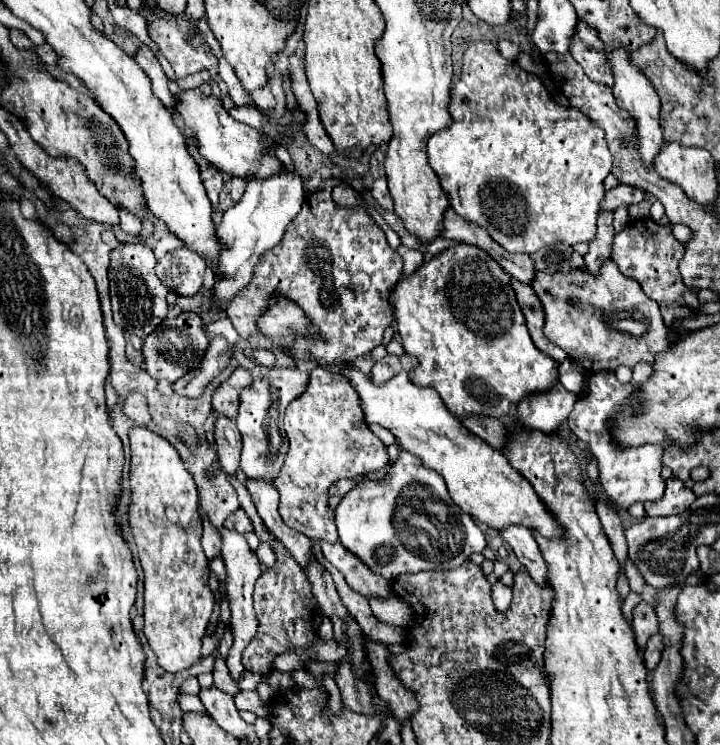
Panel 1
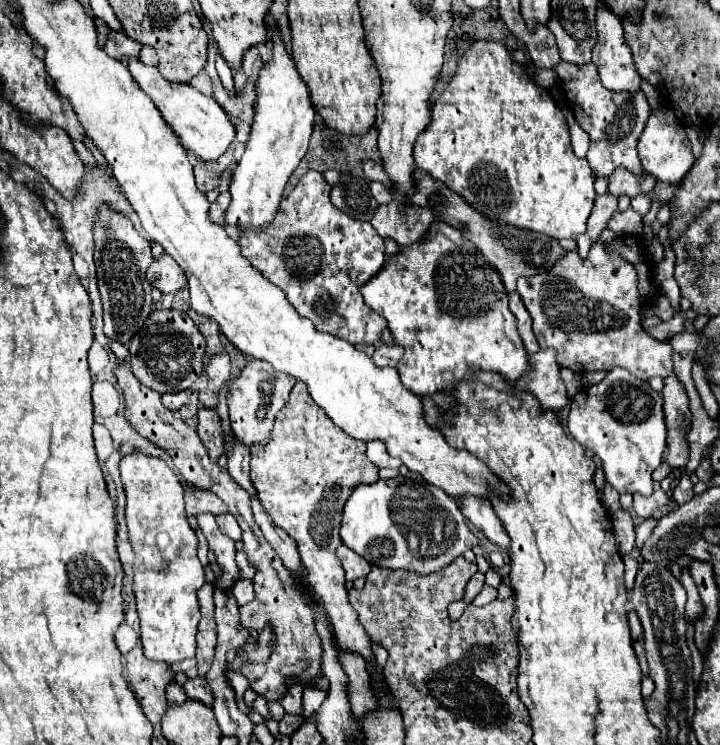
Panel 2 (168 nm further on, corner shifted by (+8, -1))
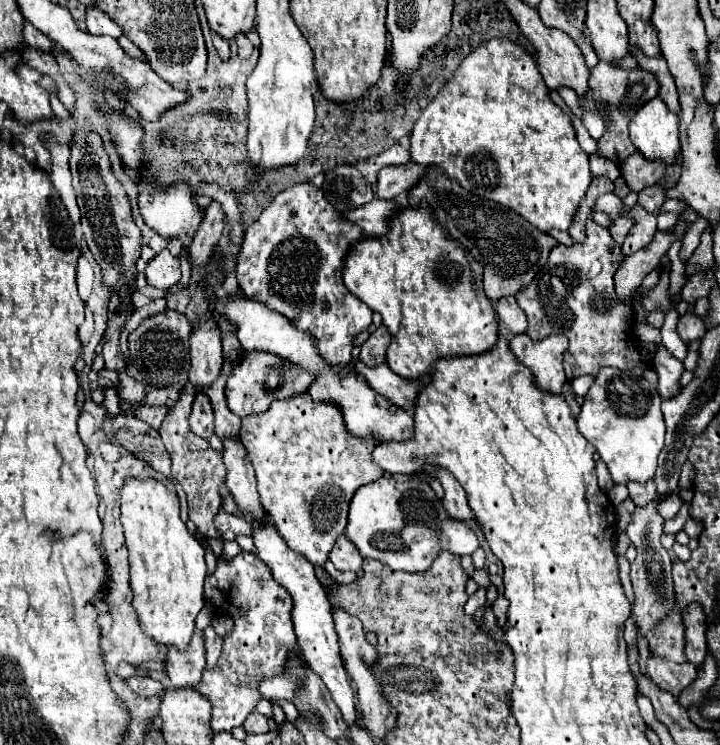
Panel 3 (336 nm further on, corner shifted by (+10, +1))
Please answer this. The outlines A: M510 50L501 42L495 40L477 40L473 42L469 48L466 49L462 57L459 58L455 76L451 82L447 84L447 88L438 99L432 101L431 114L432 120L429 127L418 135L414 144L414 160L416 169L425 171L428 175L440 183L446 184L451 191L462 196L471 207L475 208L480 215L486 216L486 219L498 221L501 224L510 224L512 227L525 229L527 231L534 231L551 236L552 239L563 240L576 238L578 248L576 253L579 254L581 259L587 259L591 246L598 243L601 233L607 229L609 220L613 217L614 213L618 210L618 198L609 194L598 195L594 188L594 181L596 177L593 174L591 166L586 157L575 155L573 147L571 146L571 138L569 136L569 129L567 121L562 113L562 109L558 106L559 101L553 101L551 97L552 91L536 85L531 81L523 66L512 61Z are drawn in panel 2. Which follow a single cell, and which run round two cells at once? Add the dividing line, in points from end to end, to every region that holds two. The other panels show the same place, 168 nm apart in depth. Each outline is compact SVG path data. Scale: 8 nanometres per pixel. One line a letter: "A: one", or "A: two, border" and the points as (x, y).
A: two, border (598, 195), (594, 199), (587, 217), (585, 229), (575, 237)

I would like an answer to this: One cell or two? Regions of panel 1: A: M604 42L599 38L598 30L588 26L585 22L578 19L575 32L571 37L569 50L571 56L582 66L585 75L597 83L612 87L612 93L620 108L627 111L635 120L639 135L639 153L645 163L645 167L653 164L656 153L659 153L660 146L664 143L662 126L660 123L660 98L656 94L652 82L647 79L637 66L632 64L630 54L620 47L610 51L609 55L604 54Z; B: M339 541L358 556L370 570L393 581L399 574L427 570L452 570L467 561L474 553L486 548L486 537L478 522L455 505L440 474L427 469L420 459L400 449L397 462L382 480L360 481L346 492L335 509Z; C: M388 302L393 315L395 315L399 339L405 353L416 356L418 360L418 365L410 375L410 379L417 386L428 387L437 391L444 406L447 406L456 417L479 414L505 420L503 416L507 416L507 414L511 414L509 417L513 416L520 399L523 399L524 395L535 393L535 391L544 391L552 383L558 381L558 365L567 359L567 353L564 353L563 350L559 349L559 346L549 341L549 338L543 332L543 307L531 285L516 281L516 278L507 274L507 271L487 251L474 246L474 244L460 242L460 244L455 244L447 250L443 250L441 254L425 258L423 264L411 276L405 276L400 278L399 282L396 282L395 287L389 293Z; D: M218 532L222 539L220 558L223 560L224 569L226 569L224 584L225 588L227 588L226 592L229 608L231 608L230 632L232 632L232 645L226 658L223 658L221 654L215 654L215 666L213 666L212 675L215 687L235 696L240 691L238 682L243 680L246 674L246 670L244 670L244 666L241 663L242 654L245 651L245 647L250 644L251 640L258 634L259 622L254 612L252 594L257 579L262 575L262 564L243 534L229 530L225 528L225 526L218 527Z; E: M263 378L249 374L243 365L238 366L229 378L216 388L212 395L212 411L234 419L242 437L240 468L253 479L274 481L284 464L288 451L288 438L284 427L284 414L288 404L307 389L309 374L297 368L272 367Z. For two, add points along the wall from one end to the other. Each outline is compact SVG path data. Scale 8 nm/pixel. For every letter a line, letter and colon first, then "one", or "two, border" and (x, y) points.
A: two, border (606, 55), (605, 63), (613, 78), (612, 86)
B: one
C: two, border (512, 278), (510, 280), (511, 287), (532, 341), (557, 365)
D: two, border (226, 658), (228, 675), (237, 683)
E: two, border (254, 376), (238, 393), (235, 419)

